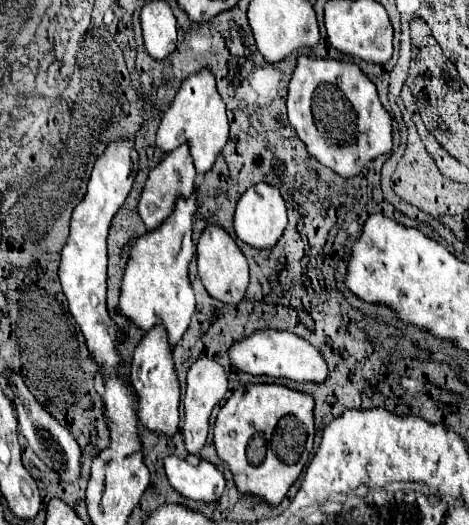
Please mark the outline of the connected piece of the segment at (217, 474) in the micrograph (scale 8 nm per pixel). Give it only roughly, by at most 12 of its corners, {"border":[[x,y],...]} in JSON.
{"border":[[164,458],[170,486],[194,502],[216,502],[224,474],[202,458]]}

